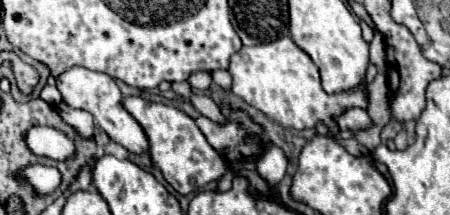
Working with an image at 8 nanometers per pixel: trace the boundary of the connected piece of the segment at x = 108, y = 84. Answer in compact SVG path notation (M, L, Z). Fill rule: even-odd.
M70 68L68 72L60 74L56 78L56 88L60 90L62 94L62 100L72 106L72 108L82 108L82 110L88 110L96 124L110 136L112 142L124 146L126 150L130 152L142 152L142 150L148 150L148 138L142 130L142 126L128 114L128 110L124 108L122 104L122 92L116 84L116 80L108 74L102 74L102 72L92 72L92 70L86 70L86 68Z

